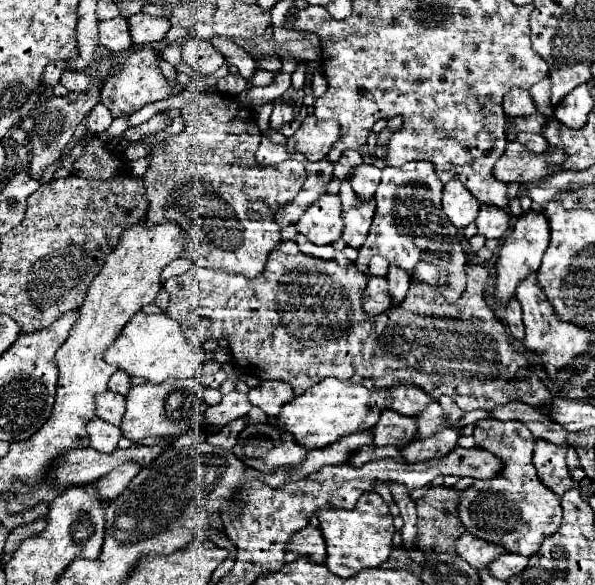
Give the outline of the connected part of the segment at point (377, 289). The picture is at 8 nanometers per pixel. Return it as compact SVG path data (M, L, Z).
M369 277L369 285L363 293L363 307L369 317L375 317L391 307L387 277Z

